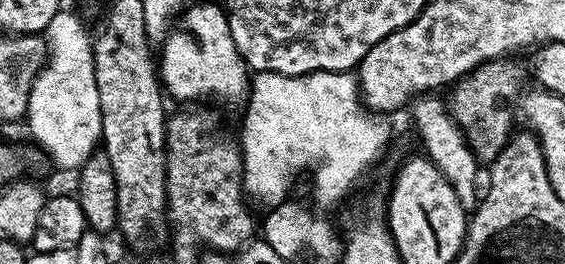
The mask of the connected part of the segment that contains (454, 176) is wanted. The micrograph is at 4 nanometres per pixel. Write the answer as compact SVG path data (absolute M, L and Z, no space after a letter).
M426 93L413 100L414 127L418 130L423 145L426 146L425 158L434 163L439 173L448 181L448 185L452 185L452 193L456 193L460 205L473 209L479 204L476 197L475 176L480 161L474 155L470 144L466 142L466 137L458 128L458 123L451 117L449 106L443 100L441 103L440 100L434 98L438 97Z

